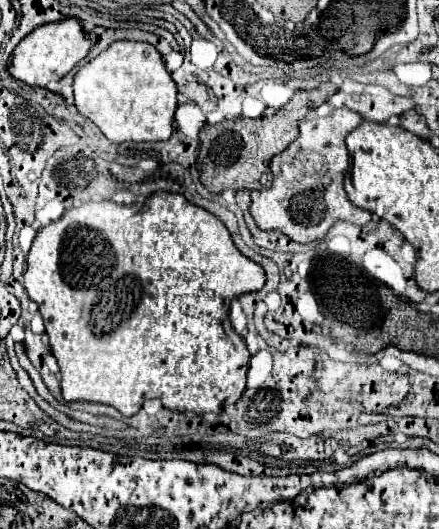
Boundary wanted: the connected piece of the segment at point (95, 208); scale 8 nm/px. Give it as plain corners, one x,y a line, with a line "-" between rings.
157,191
149,195
141,205
119,205
113,201
89,201
79,207
69,209
63,213
57,221
43,227
37,237
33,239
33,245
27,255
27,273
25,273
25,289
29,297
39,305
39,313
45,319
49,345
53,355
59,361
61,367
61,389
65,401
95,401
113,405
123,415
135,415
145,399
161,399
163,407
171,411
193,411
197,415
203,413
221,413
227,405
233,405
241,393
245,391
245,379
247,379
247,367
249,367
249,349
241,335
237,335
229,321
229,305
233,297
239,297
247,291
259,291
265,283
265,271
255,261
249,261
229,237
229,231
221,221
207,213
205,209
189,203
179,193
169,191

